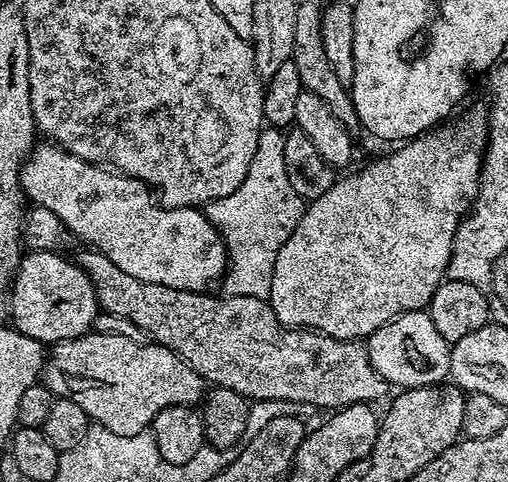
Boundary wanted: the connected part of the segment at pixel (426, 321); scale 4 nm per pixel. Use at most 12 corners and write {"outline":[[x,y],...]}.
{"outline":[[428,312],[367,338],[371,367],[398,390],[440,385],[450,342]]}

